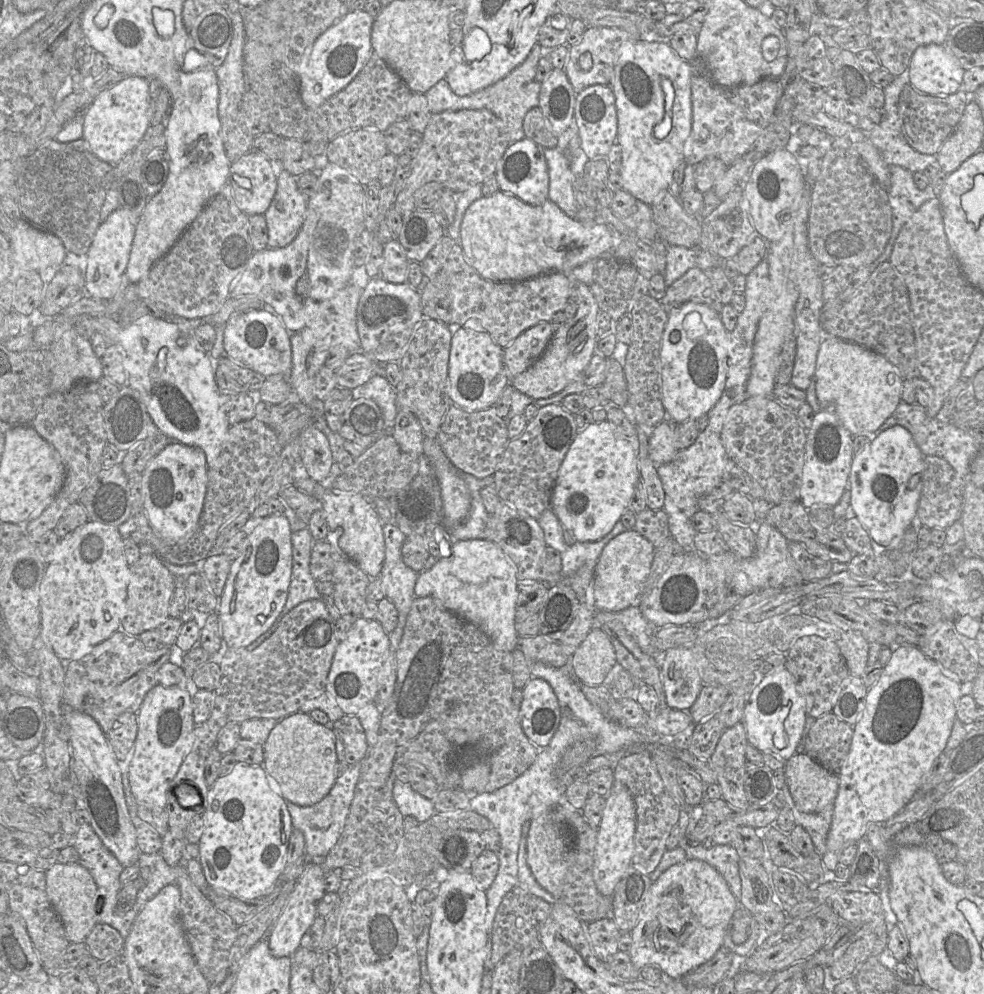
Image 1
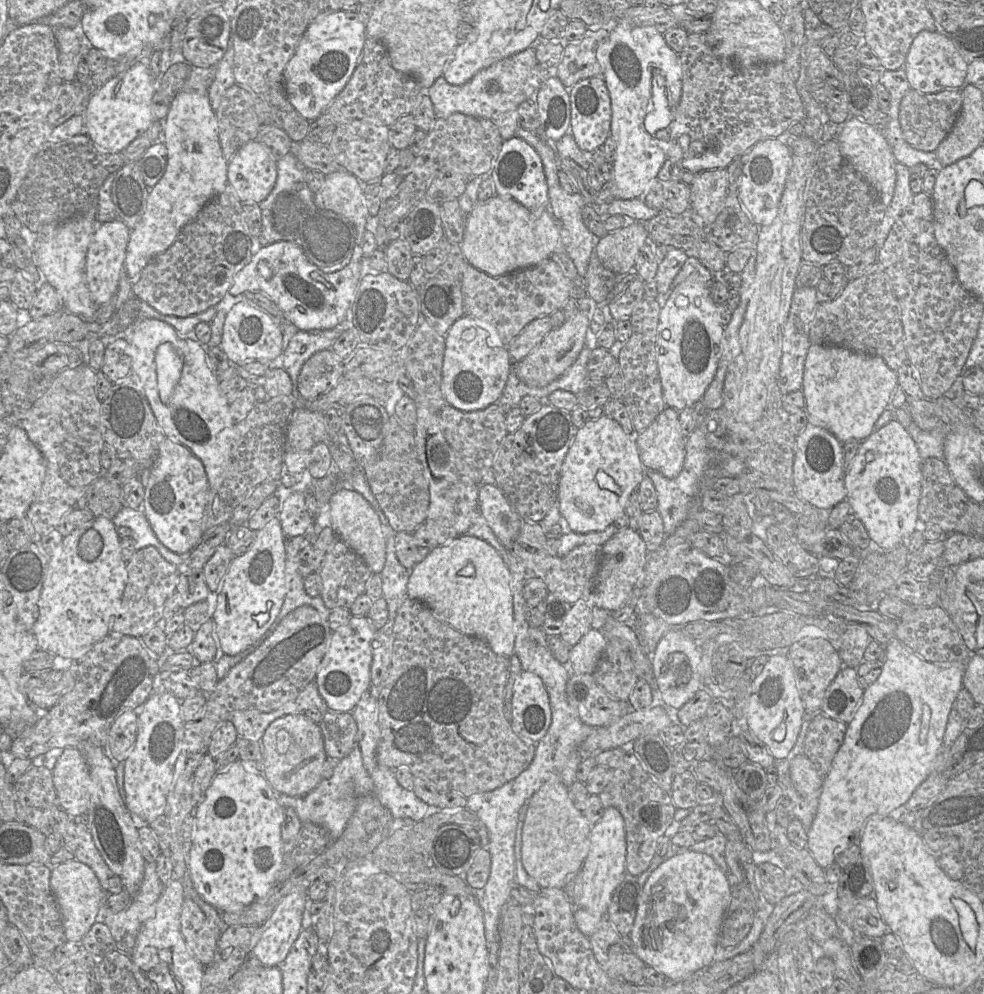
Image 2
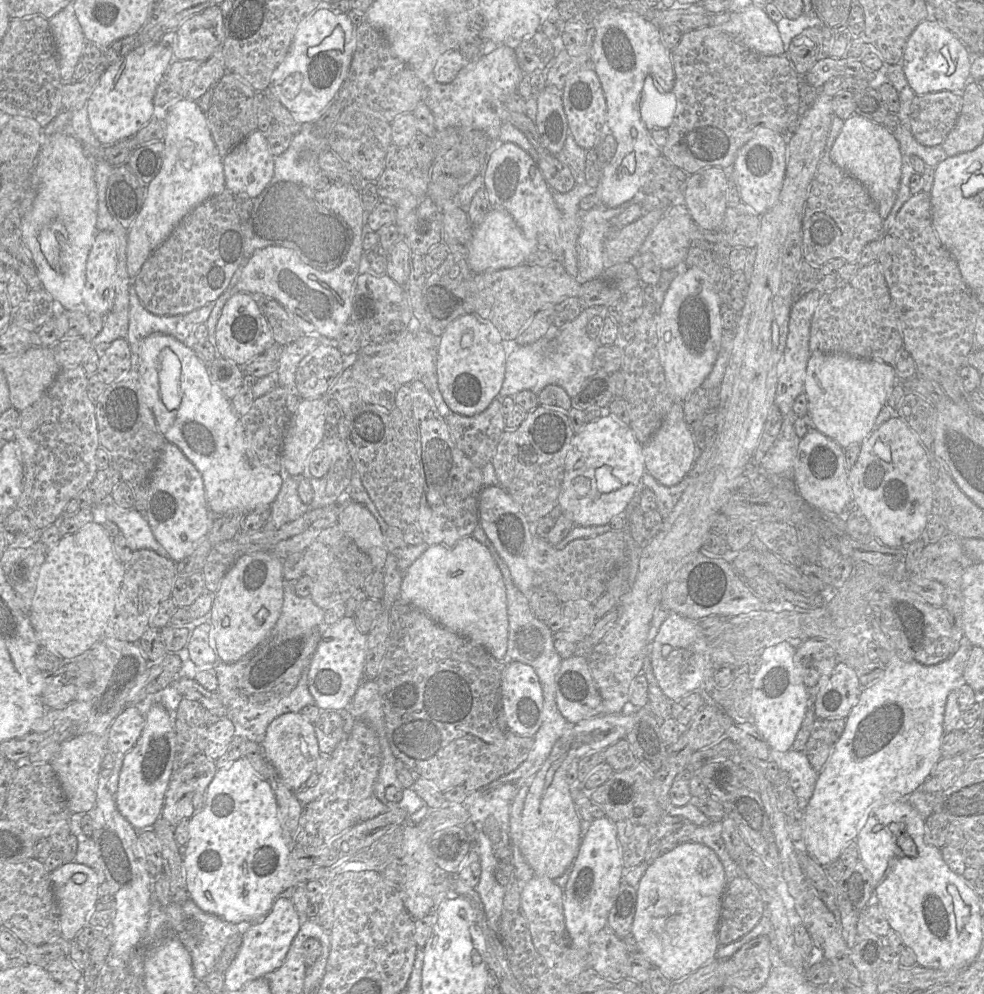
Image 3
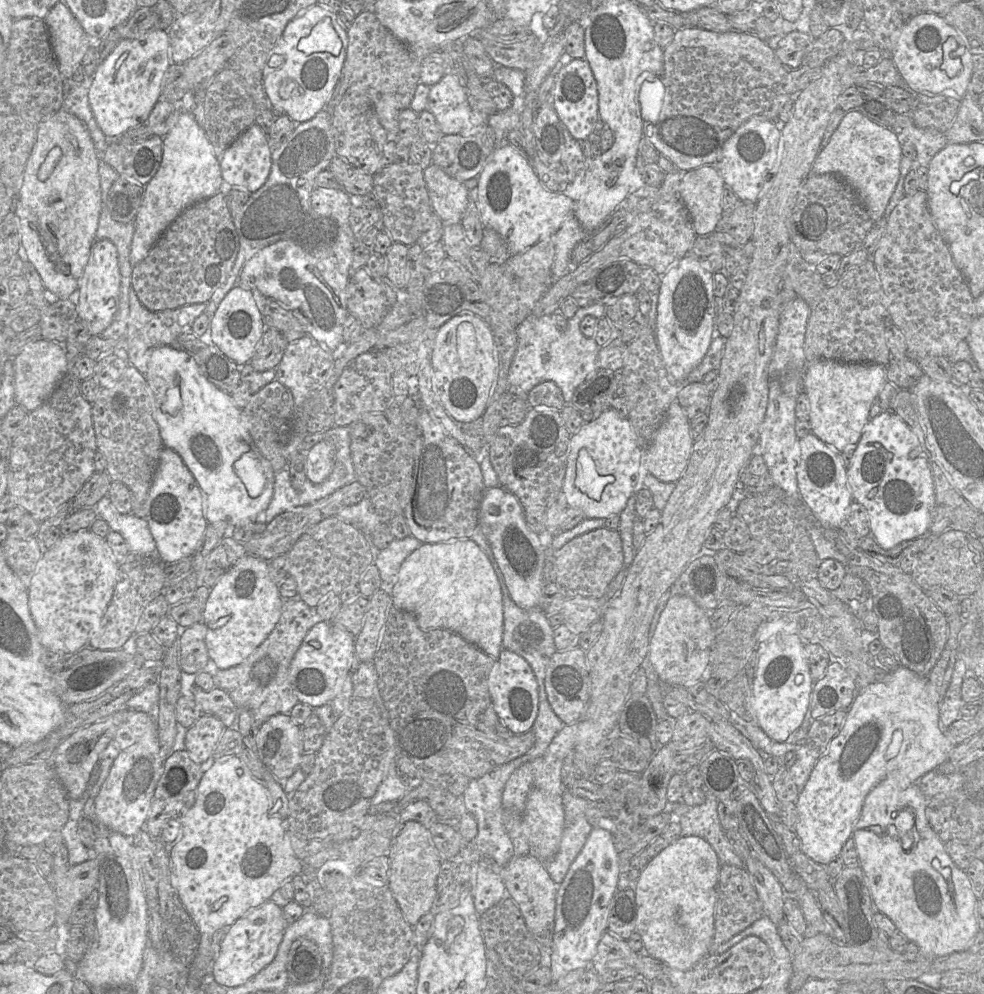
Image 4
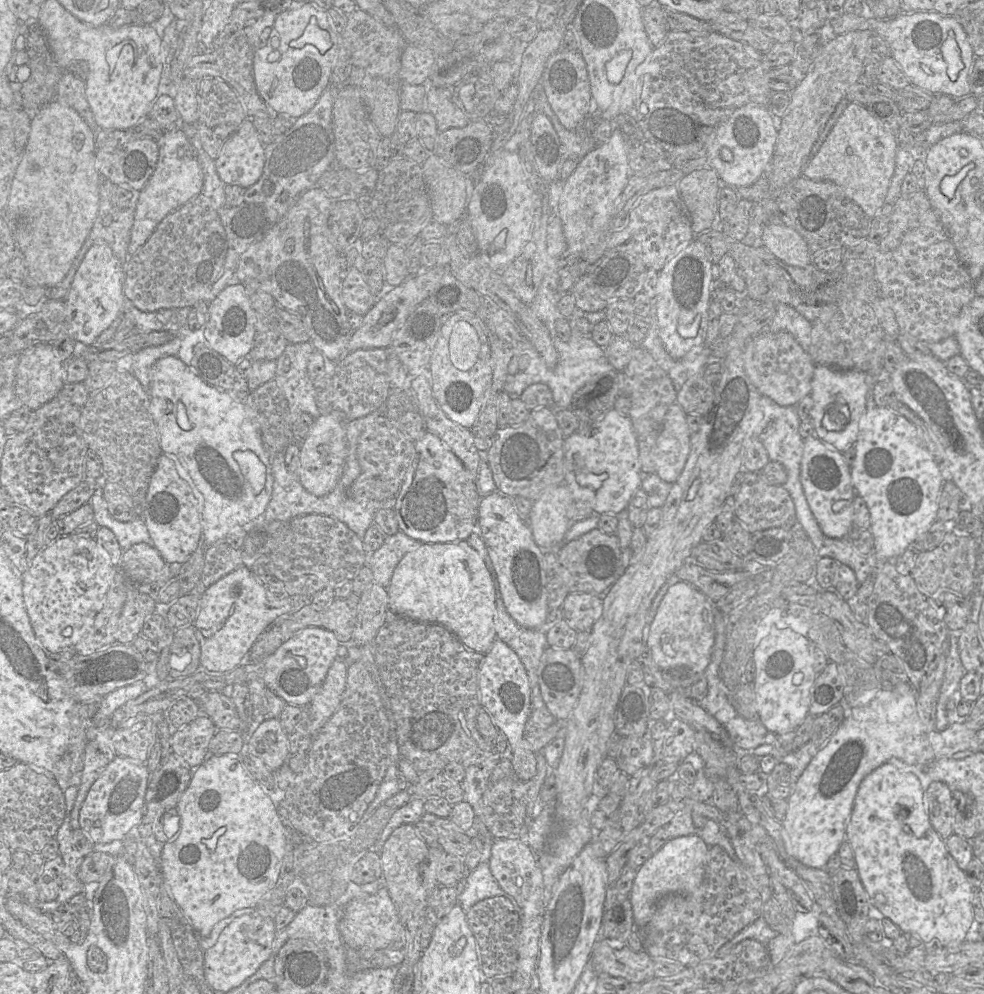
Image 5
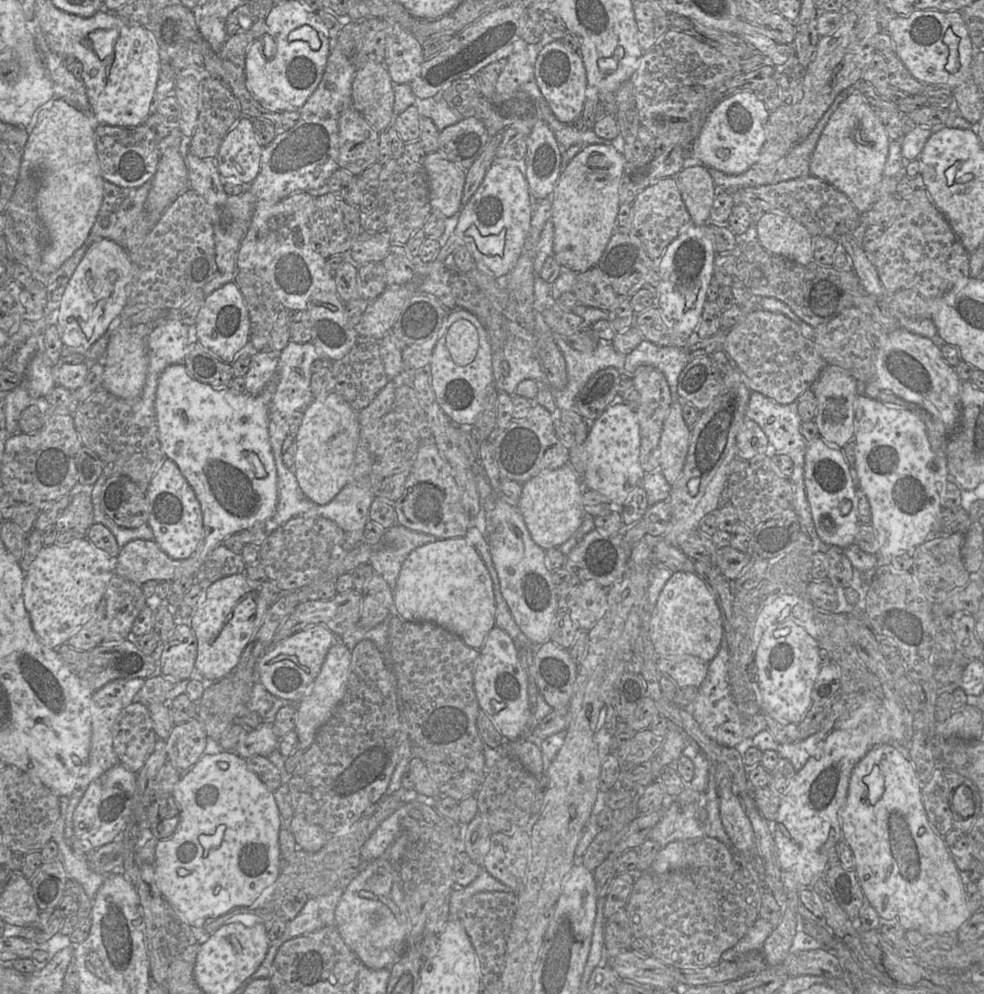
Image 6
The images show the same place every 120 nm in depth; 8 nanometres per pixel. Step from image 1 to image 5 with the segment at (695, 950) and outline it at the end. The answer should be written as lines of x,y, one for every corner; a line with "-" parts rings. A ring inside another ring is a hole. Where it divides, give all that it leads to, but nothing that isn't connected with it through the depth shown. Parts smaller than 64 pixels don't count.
697,835
672,838
637,870
629,893
636,929
641,931
646,927
657,902
663,896
691,895
701,887
708,861
708,849
709,846

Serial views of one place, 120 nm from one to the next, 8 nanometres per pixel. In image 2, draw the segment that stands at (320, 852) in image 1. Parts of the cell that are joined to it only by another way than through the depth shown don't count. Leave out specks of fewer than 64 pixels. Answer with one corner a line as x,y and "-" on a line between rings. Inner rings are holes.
356,743
352,751
339,760
333,775
323,778
310,793
301,797
278,794
278,801
284,808
293,808
302,823
323,827
330,839
335,841
343,834
359,800
371,793
374,793
374,783
364,766
360,746

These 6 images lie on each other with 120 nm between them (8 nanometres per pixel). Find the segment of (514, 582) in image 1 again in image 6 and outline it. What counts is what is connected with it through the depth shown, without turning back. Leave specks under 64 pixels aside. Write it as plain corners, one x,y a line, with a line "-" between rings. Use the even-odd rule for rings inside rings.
455,537
446,539
437,539
434,542
426,543
412,550
404,560
395,588
393,589
393,607
394,614
409,621
429,621
441,627
446,628
460,637
467,646
480,650
490,630
495,627
495,597
493,592
493,583
487,567
479,556
476,549
465,539
465,537

